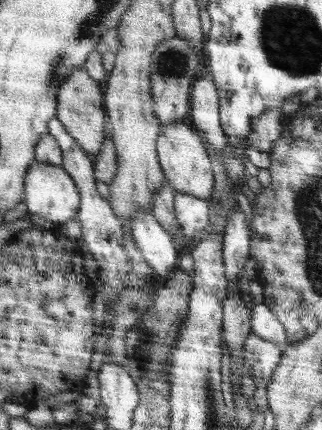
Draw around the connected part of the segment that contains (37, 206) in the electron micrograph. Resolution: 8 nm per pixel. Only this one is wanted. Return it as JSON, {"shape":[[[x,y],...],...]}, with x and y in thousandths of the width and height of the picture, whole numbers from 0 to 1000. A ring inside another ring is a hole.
{"shape":[[[109,377],[81,421],[81,477],[96,498],[146,514],[214,514],[239,500],[245,477],[239,428],[193,386]]]}

